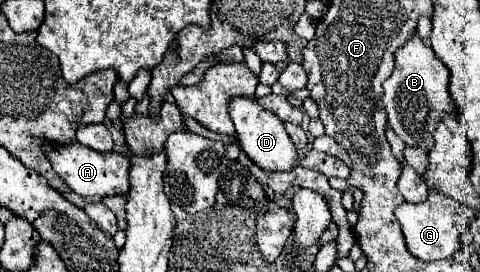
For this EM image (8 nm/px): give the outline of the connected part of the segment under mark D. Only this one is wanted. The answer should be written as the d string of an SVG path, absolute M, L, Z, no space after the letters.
M236 96L228 102L228 114L236 126L240 146L248 154L252 162L256 162L260 168L266 172L276 172L276 170L292 170L298 158L296 146L292 146L292 140L288 138L288 132L284 130L284 124L268 110L264 110L256 98L248 96Z

